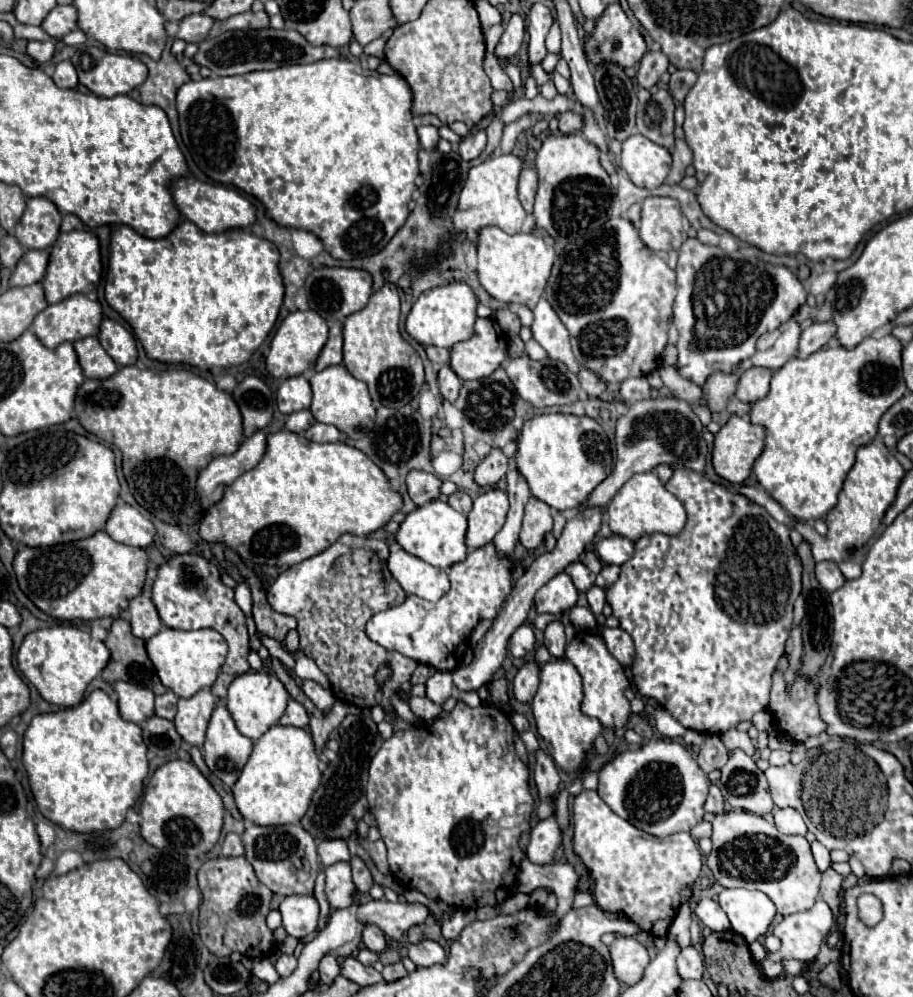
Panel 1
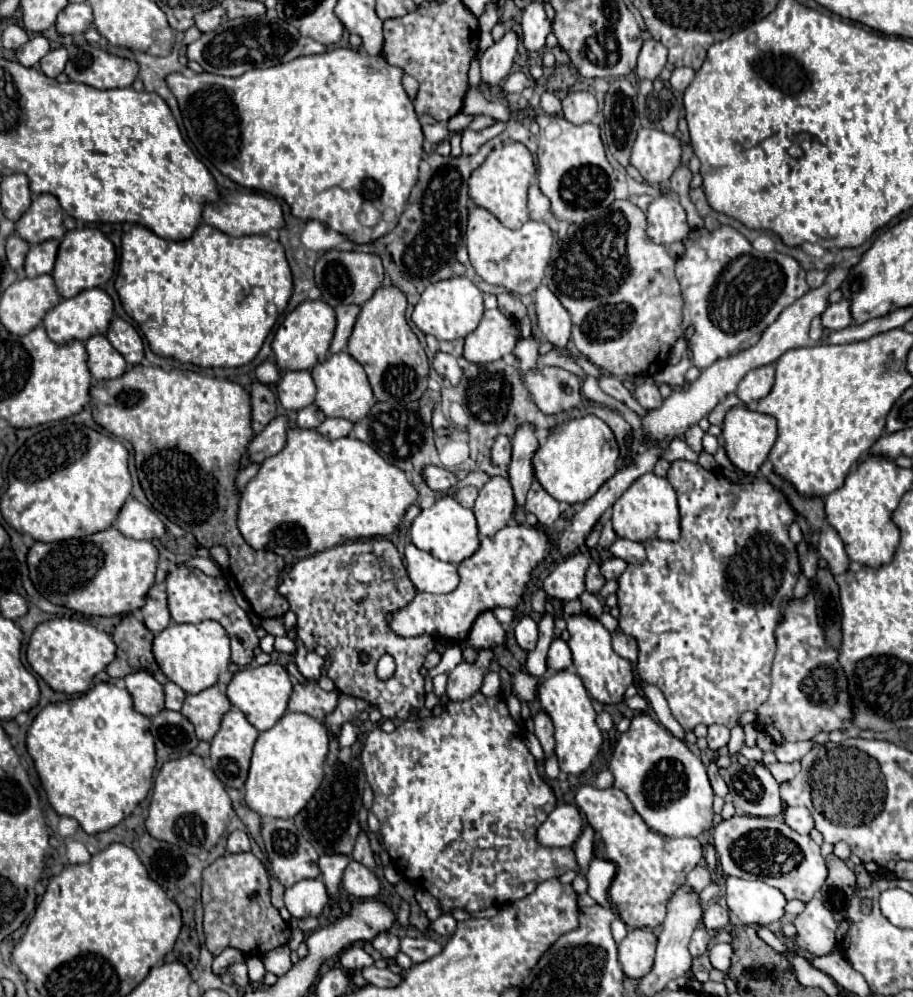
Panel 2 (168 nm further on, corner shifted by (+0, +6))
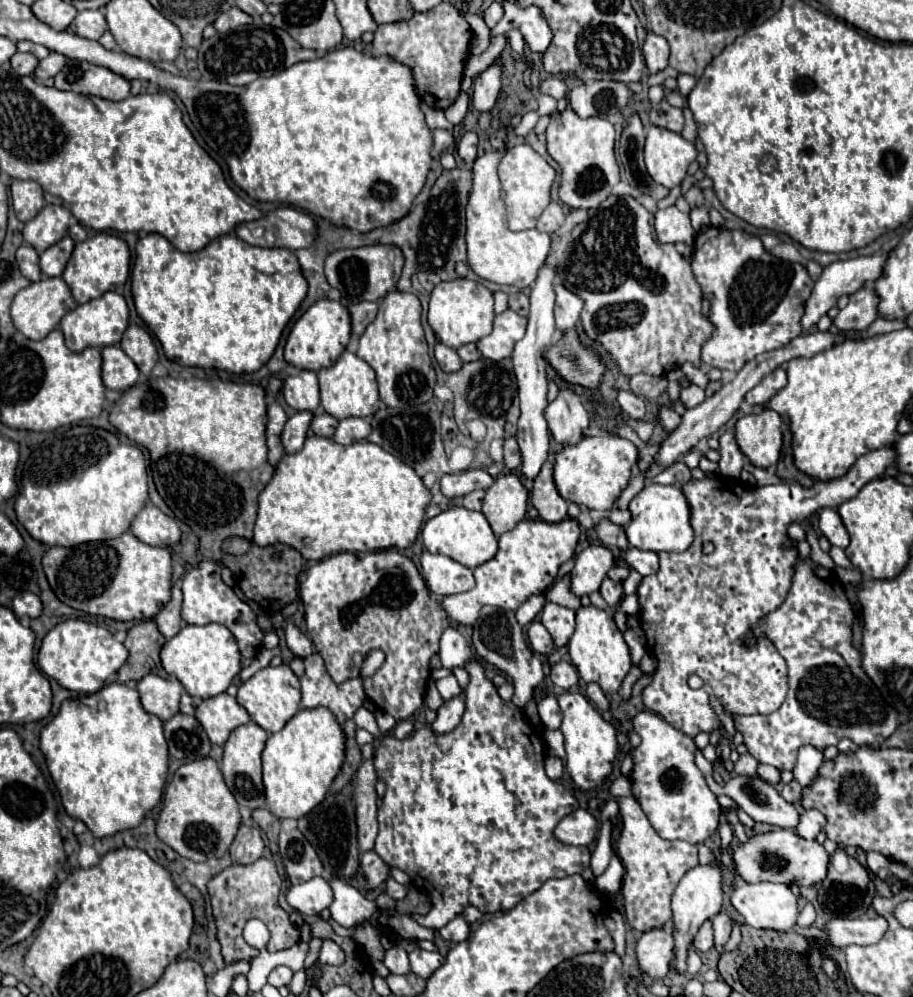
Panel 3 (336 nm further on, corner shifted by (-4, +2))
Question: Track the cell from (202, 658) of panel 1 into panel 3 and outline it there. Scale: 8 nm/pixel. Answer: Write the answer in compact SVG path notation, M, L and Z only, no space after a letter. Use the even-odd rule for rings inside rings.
M205 624L205 626L185 626L173 638L169 638L161 650L163 668L175 676L193 698L211 698L225 692L233 678L241 670L241 654L237 640L229 628L223 624Z

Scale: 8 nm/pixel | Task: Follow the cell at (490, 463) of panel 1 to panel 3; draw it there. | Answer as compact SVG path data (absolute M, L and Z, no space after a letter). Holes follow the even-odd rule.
M507 438L505 440L505 466L509 470L515 470L519 464L521 464L521 452L519 452L517 440L515 438Z

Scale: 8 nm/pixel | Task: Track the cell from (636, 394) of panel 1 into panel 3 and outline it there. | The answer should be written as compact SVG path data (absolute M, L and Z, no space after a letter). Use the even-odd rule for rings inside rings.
M659 408L659 424L667 434L671 434L681 424L681 416L671 408Z

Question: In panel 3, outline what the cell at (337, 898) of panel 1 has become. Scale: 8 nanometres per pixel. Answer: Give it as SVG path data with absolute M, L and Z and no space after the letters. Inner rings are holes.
M369 850L369 852L361 854L361 870L367 880L367 888L375 888L389 878L391 866L385 864L375 850Z

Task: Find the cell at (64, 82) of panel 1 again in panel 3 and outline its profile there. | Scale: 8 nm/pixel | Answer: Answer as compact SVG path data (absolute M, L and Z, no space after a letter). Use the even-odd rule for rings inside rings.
M51 52L45 60L39 60L39 64L35 68L35 78L37 80L45 80L45 78L55 76L65 66L65 62L67 62L67 58L63 58L63 54Z

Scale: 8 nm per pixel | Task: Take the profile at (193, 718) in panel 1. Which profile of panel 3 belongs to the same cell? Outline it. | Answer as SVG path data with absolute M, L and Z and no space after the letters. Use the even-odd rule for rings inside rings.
M227 692L207 698L197 706L195 718L201 722L201 726L207 730L207 736L211 738L211 744L225 744L229 734L247 724L251 718L247 710Z

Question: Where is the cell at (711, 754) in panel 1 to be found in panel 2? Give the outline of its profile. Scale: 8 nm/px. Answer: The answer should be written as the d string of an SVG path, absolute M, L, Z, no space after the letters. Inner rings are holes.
M713 724L709 728L709 734L707 734L707 744L713 752L721 752L729 742L729 728L727 726L717 726Z

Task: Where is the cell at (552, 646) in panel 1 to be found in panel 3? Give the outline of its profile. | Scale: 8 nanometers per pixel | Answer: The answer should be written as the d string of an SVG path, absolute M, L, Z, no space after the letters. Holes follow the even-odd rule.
M561 660L551 668L551 680L555 686L559 686L563 690L571 690L577 686L579 676L577 676L575 666L569 660Z

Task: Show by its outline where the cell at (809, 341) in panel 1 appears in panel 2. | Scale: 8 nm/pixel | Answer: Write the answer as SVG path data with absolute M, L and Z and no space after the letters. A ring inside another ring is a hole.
M841 300L841 302L829 304L827 310L821 314L821 324L831 332L847 328L851 324L851 312L847 310L847 302Z

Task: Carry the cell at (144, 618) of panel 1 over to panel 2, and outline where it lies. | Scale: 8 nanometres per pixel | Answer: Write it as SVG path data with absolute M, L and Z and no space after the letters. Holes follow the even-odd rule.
M159 580L147 594L145 598L145 606L141 608L143 614L143 624L151 630L151 632L161 632L169 626L171 622L171 614L167 610L167 594L165 594L165 586L163 580Z

